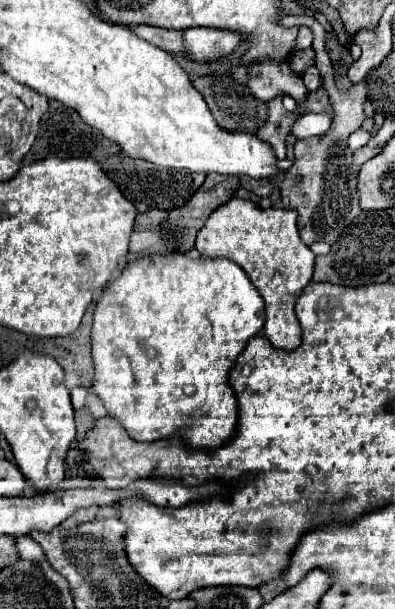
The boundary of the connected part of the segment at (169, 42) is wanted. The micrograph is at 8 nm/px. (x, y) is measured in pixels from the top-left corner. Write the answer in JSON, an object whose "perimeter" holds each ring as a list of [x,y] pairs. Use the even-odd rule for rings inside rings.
{"perimeter":[[[135,26],[133,34],[147,40],[149,44],[155,44],[171,54],[183,54],[183,38],[179,30],[167,30],[167,28],[153,28],[153,26]]]}

